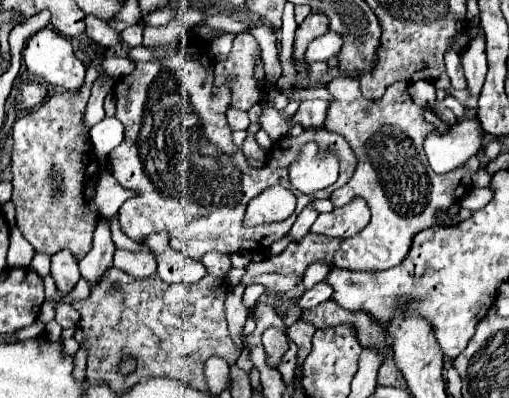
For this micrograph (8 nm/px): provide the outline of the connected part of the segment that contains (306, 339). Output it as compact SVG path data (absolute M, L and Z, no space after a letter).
M298 320L294 322L290 328L288 328L288 338L298 346L298 358L296 358L296 370L300 368L300 364L304 362L304 358L310 354L310 348L312 348L312 334L314 334L314 326L304 322L304 320Z

